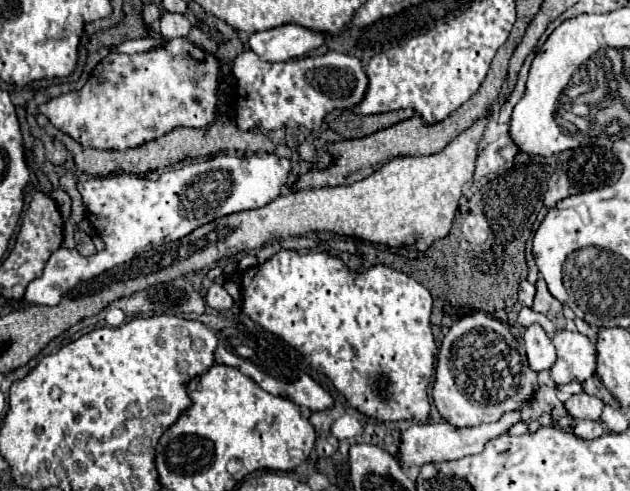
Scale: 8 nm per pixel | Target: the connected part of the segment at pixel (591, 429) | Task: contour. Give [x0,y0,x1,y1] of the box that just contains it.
[574,420,606,438]

